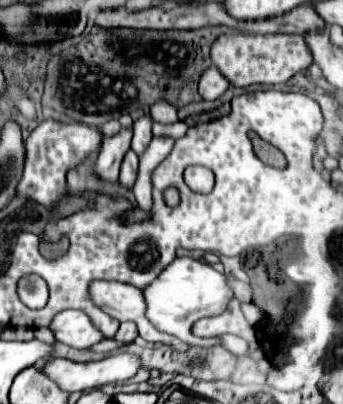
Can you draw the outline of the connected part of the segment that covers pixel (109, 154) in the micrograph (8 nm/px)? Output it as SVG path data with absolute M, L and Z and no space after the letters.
M122 127L120 133L116 133L112 137L104 137L98 161L94 165L98 177L102 177L106 181L116 181L118 179L120 163L122 163L126 151L130 149L130 141L132 141L132 127L130 129Z

